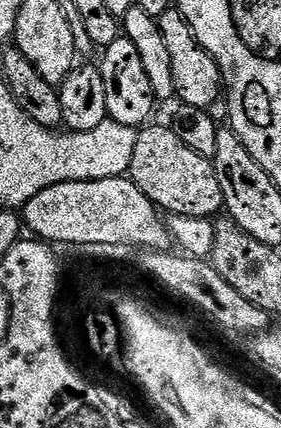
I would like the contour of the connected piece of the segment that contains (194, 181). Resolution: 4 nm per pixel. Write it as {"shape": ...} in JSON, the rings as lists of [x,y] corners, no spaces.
{"shape":[[[154,125],[138,130],[137,147],[133,147],[133,163],[129,170],[131,180],[164,214],[214,218],[214,213],[224,208],[214,164],[197,155],[193,147],[185,147],[174,128]]]}

